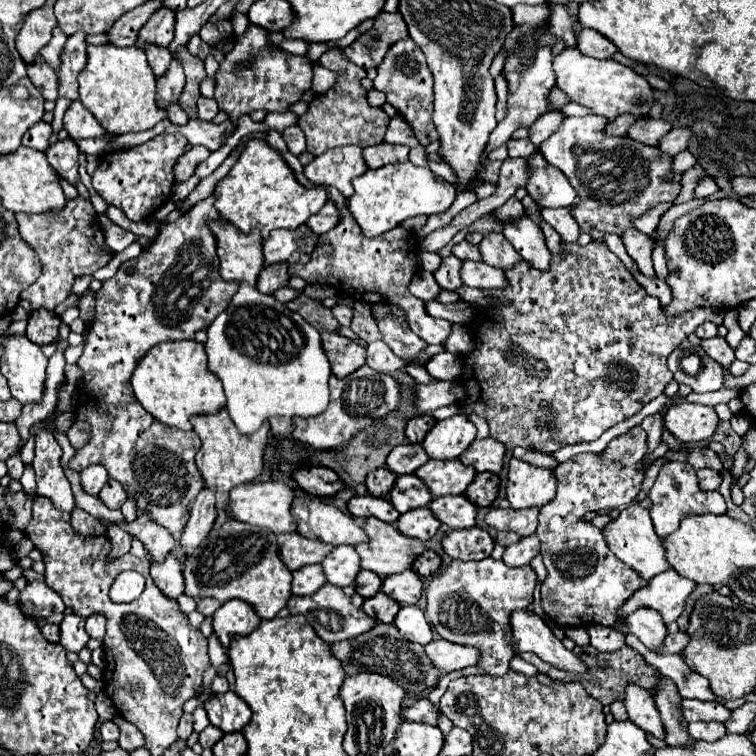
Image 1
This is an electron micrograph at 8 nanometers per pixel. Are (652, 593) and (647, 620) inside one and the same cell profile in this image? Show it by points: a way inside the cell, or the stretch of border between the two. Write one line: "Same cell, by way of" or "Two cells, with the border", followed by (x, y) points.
Two cells, with the border (617, 622), (625, 623), (626, 619), (631, 614), (634, 614), (634, 611), (648, 608), (656, 610), (662, 616), (662, 621), (667, 625)

